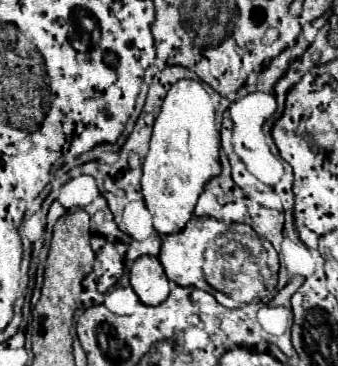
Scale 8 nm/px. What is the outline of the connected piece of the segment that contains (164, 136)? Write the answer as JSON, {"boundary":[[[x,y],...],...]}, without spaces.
{"boundary":[[[192,79],[176,81],[160,107],[152,125],[148,153],[142,159],[142,199],[152,215],[158,235],[180,233],[194,215],[196,199],[206,183],[220,175],[220,139],[216,127],[216,107],[202,83]]]}

